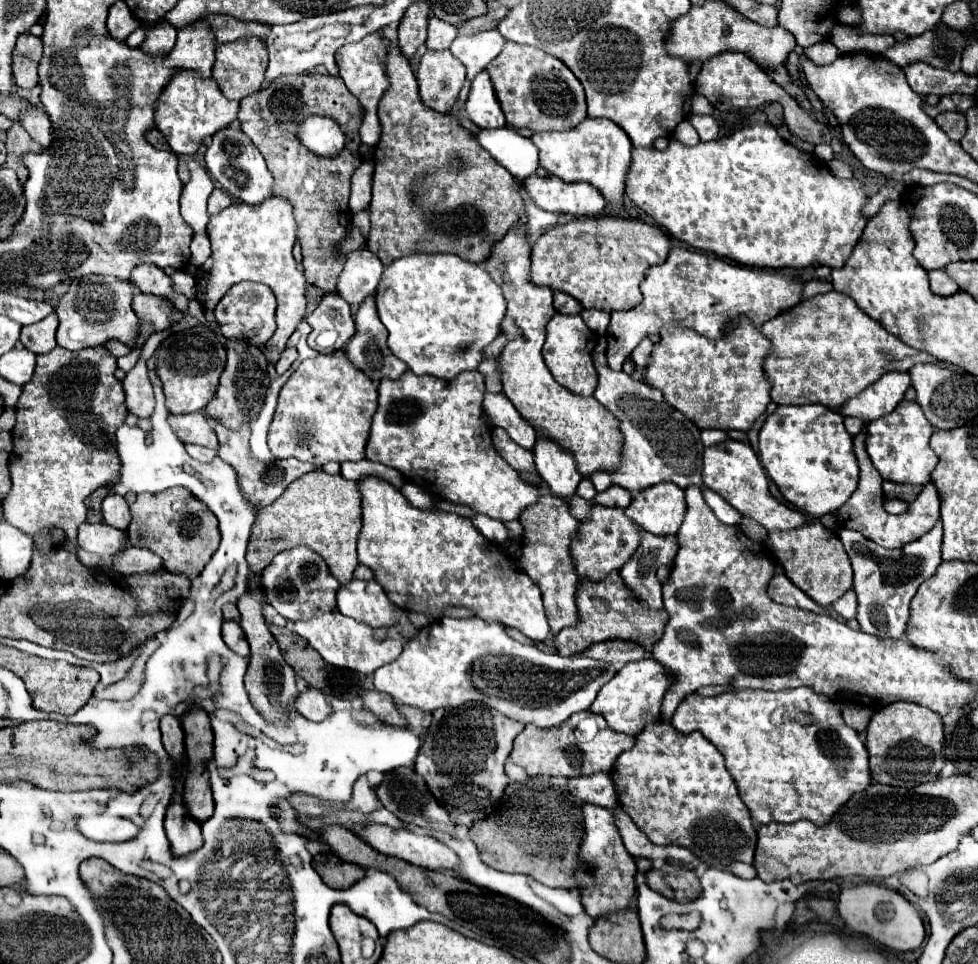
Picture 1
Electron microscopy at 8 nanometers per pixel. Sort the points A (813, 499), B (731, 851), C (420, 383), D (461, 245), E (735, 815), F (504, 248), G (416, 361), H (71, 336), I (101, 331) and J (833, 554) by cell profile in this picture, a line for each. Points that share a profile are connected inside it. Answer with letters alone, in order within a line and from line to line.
A
B E
C
D
F
G
H I
J

